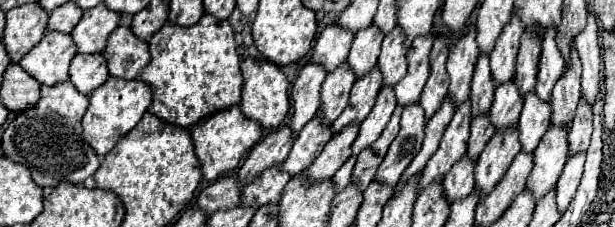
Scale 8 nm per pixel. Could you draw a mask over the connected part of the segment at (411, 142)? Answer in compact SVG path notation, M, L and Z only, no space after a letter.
M419 103L407 105L401 115L399 135L391 143L381 167L377 169L375 181L395 187L403 171L409 167L413 157L419 153L423 137L425 137L425 111L421 109Z

